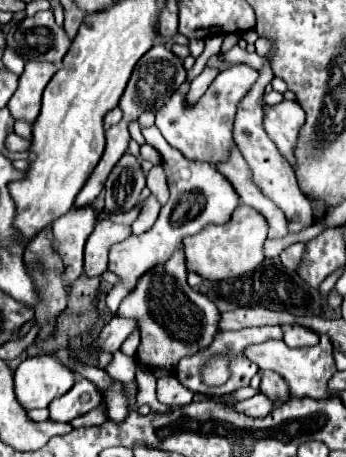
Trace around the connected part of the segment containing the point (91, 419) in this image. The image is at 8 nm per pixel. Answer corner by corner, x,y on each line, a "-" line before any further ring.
97,406
97,410
91,410
91,412
87,412
87,414
83,414
81,418
75,418
73,422
71,422
71,426
73,428
77,428
77,426
95,426
95,424
101,424
101,422
105,422
107,418
105,418
105,412
103,412
103,406

